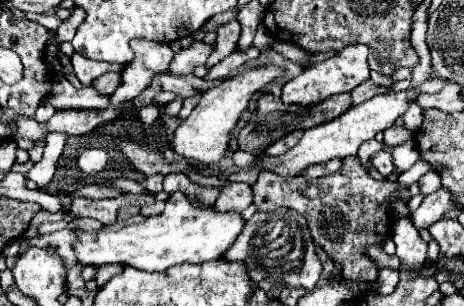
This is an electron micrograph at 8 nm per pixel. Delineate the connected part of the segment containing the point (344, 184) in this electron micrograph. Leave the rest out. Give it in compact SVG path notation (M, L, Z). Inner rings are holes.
M358 155L346 157L340 171L318 177L276 177L276 173L262 171L258 181L252 185L254 203L258 211L272 211L278 207L288 207L306 217L314 241L330 255L334 263L340 265L342 279L350 283L372 283L378 279L378 265L368 257L368 247L382 247L384 239L390 235L394 225L394 197L410 201L408 187L400 187L398 181L372 179L362 167Z

